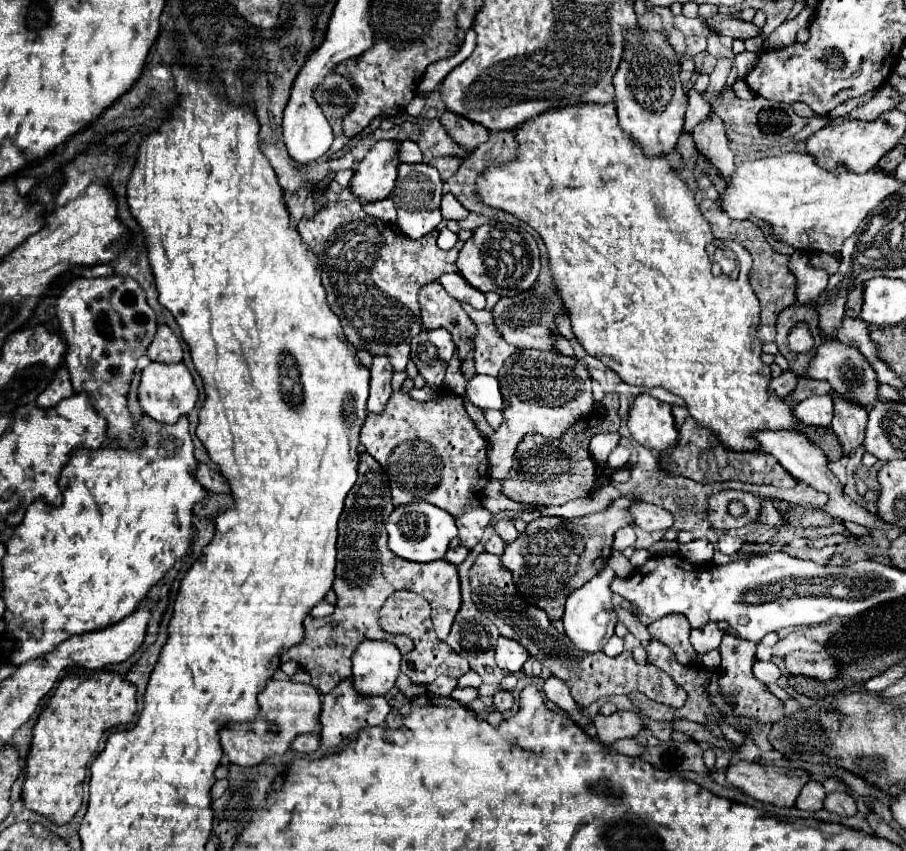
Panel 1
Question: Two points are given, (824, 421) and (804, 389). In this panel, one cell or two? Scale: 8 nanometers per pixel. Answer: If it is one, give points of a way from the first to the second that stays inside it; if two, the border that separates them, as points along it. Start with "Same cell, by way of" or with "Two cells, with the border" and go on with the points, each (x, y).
Two cells, with the border (794, 405), (801, 403), (802, 401), (805, 401), (806, 399), (808, 399), (808, 397), (811, 396), (831, 394)

